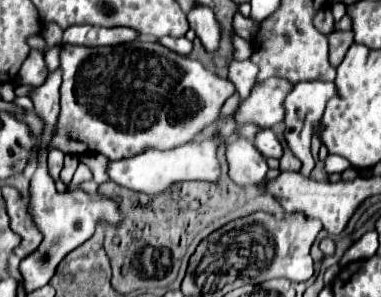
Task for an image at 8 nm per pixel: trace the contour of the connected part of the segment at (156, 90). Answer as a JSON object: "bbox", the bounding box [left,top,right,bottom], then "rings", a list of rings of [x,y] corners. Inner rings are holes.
{"bbox":[49,40,235,160],"rings":[[[135,40],[131,44],[119,44],[119,46],[111,46],[111,48],[89,48],[89,46],[69,46],[69,44],[65,44],[63,50],[61,50],[61,68],[63,68],[61,114],[59,114],[59,124],[57,124],[57,130],[55,130],[55,136],[53,136],[51,144],[49,144],[49,148],[59,148],[65,154],[69,154],[69,152],[81,154],[81,152],[87,150],[87,152],[99,152],[99,154],[107,156],[109,160],[123,160],[123,158],[137,156],[137,154],[141,154],[141,150],[149,150],[149,148],[169,150],[169,148],[181,146],[181,144],[193,140],[205,126],[209,126],[211,122],[215,122],[219,118],[219,110],[221,110],[223,102],[229,96],[233,96],[233,92],[235,92],[235,86],[229,80],[219,78],[213,72],[205,70],[201,62],[191,60],[191,58],[185,58],[181,54],[175,54],[169,48],[161,46],[159,42],[145,42],[145,40]],[[67,138],[71,138],[75,142],[81,142],[85,146],[85,150],[65,150],[65,140]]]}

